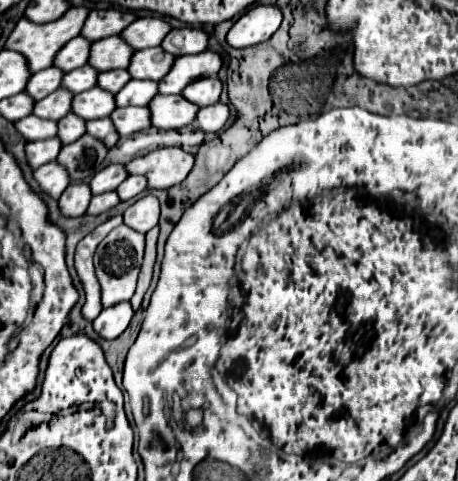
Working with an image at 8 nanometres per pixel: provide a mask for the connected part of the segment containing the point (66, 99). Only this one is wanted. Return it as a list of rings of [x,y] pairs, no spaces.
[[[56,89],[54,93],[50,93],[48,97],[44,97],[42,101],[36,101],[34,105],[34,115],[38,117],[46,117],[46,119],[62,119],[66,117],[66,113],[70,113],[70,105],[72,105],[72,93],[68,89]]]

